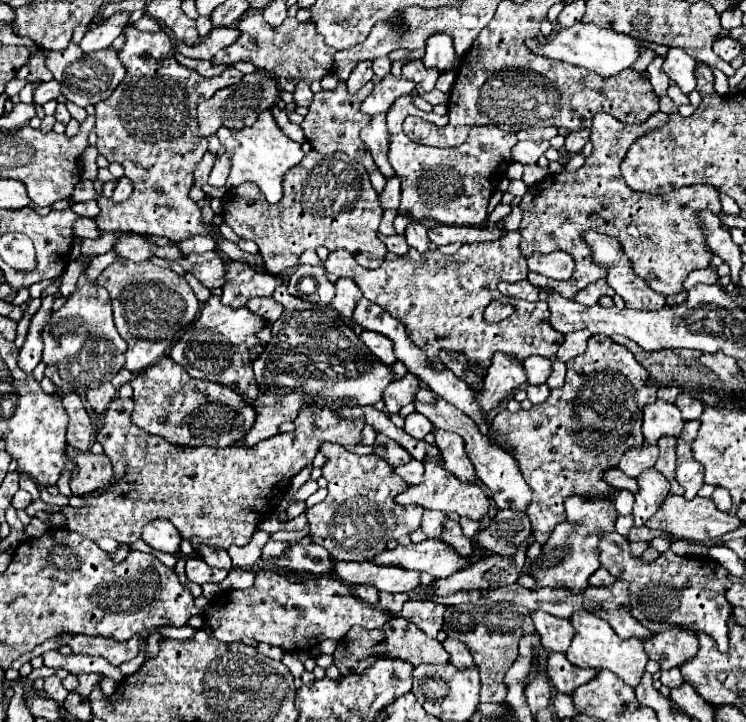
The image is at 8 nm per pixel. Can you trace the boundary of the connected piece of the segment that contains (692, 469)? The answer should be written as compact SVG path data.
M686 420L684 422L684 430L678 436L676 480L684 488L684 498L686 500L692 500L696 496L696 492L704 486L702 464L694 460L692 446L690 446L694 442L696 434L698 434L698 428L700 428L700 420Z

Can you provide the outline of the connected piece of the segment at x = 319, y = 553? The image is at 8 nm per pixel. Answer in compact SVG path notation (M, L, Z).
M292 544L288 552L280 554L278 558L270 558L270 564L276 568L296 570L296 572L310 572L310 574L332 574L334 572L334 558L318 546L318 544Z

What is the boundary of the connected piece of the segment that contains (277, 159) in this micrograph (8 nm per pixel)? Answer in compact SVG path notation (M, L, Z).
M266 110L266 114L260 114L258 122L254 122L254 126L250 128L242 128L242 130L222 128L216 134L222 146L226 148L226 152L232 152L232 170L226 188L234 188L242 182L256 182L262 188L268 202L276 204L282 198L282 176L286 174L286 170L290 170L304 158L300 144L296 144L294 140L290 140L280 132L270 110Z

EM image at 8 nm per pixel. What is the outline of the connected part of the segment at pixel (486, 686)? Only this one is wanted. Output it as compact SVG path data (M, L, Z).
M466 602L466 604L446 608L442 630L448 634L448 638L462 640L472 652L474 662L480 670L480 680L482 680L480 702L502 702L506 696L504 674L518 658L518 642L524 634L530 634L536 628L530 614L520 612L518 608L512 608L512 612L502 614L502 612L488 610L488 606L476 606Z

